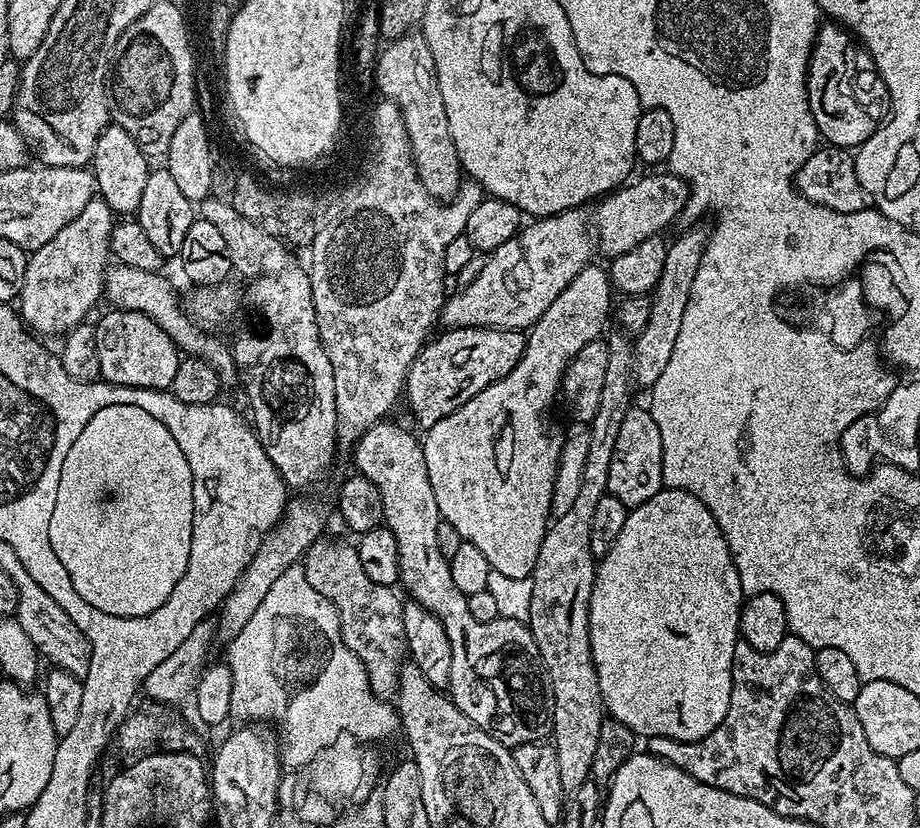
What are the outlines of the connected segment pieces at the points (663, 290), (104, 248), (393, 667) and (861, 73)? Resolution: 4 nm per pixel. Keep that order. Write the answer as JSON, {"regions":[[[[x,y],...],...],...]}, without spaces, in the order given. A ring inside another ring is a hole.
{"regions":[[[[686,232],[678,240],[668,244],[662,278],[658,278],[655,289],[651,293],[652,309],[648,324],[634,340],[632,370],[637,385],[640,383],[650,386],[658,382],[658,378],[662,378],[662,370],[666,370],[666,362],[670,362],[674,342],[678,342],[678,330],[682,330],[682,314],[686,312],[686,302],[694,284],[694,274],[698,270],[703,253],[702,240],[692,232]]],[[[93,198],[91,202],[86,204],[81,214],[67,223],[49,242],[46,242],[46,246],[35,249],[27,257],[24,276],[20,279],[18,312],[25,325],[33,333],[39,334],[41,337],[56,335],[59,337],[85,323],[87,316],[84,315],[99,300],[102,300],[104,273],[110,267],[110,234],[115,223],[116,216],[112,208],[104,200]]],[[[321,538],[308,547],[302,557],[306,582],[336,607],[340,619],[342,642],[366,666],[370,686],[381,698],[392,698],[400,687],[400,669],[406,656],[402,610],[404,604],[396,597],[395,587],[376,584],[362,570],[358,554],[351,543],[339,544],[336,540]]],[[[835,22],[821,23],[812,44],[812,57],[808,60],[808,101],[821,137],[829,145],[851,150],[865,144],[889,115],[888,87],[876,69],[874,58],[847,28]]]]}

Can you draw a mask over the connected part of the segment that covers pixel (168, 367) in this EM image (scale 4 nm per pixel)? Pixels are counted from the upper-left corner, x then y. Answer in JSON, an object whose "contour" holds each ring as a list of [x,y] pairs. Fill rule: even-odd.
{"contour":[[[108,310],[94,327],[98,338],[98,366],[100,380],[121,388],[150,388],[153,390],[171,389],[174,373],[182,359],[176,343],[143,312]]]}

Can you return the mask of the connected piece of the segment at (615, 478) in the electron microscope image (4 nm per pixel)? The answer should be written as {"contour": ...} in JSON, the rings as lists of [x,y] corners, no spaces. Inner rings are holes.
{"contour":[[[633,406],[622,418],[622,426],[618,426],[614,454],[610,458],[607,495],[618,498],[618,502],[631,510],[642,506],[642,502],[650,502],[650,498],[654,498],[654,494],[663,487],[662,434],[658,430],[658,422],[654,422],[647,407]]]}

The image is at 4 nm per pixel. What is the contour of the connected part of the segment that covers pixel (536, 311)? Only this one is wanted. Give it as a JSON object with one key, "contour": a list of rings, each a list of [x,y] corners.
{"contour":[[[572,208],[568,212],[559,212],[556,216],[546,216],[525,223],[510,242],[502,242],[495,252],[487,257],[488,260],[480,268],[480,273],[465,286],[461,292],[447,297],[444,307],[438,315],[439,323],[449,328],[503,328],[505,330],[527,330],[536,323],[542,314],[570,286],[574,277],[587,268],[593,259],[594,240],[590,235],[590,220],[583,216],[580,208]]]}

